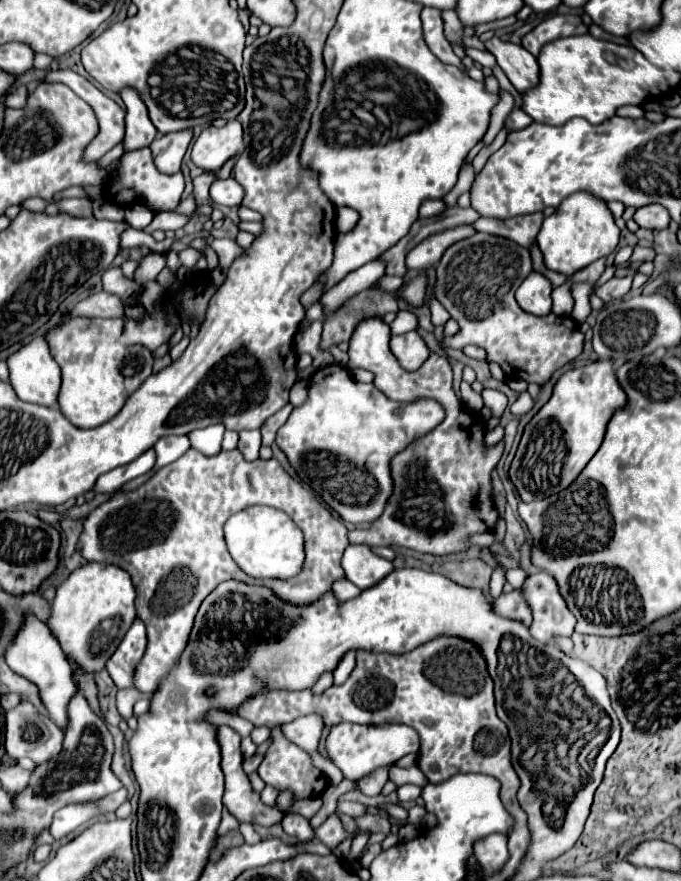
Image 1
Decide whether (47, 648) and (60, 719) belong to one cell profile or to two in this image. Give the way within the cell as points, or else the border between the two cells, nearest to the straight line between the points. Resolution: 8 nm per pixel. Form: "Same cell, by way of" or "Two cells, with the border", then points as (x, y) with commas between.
Same cell, by way of (57, 689)

